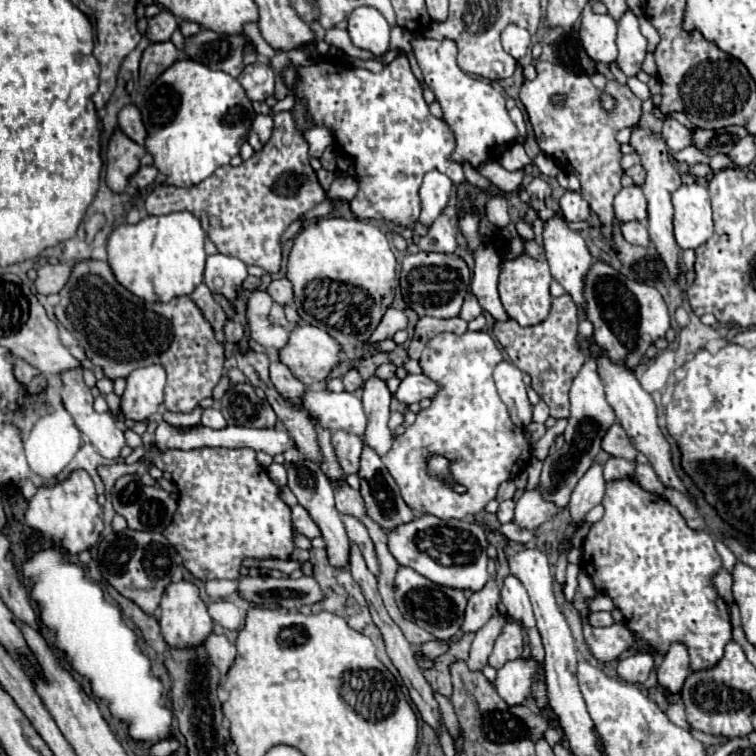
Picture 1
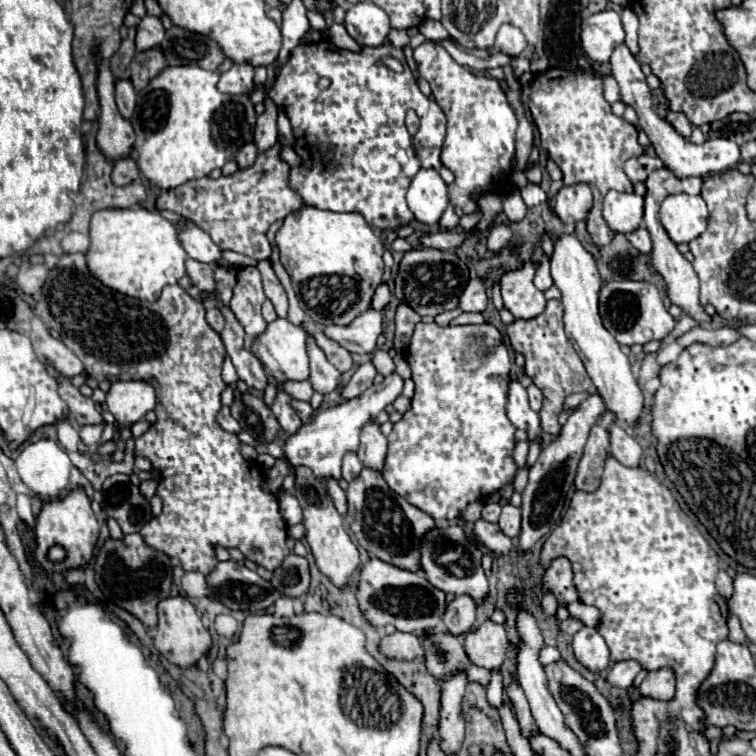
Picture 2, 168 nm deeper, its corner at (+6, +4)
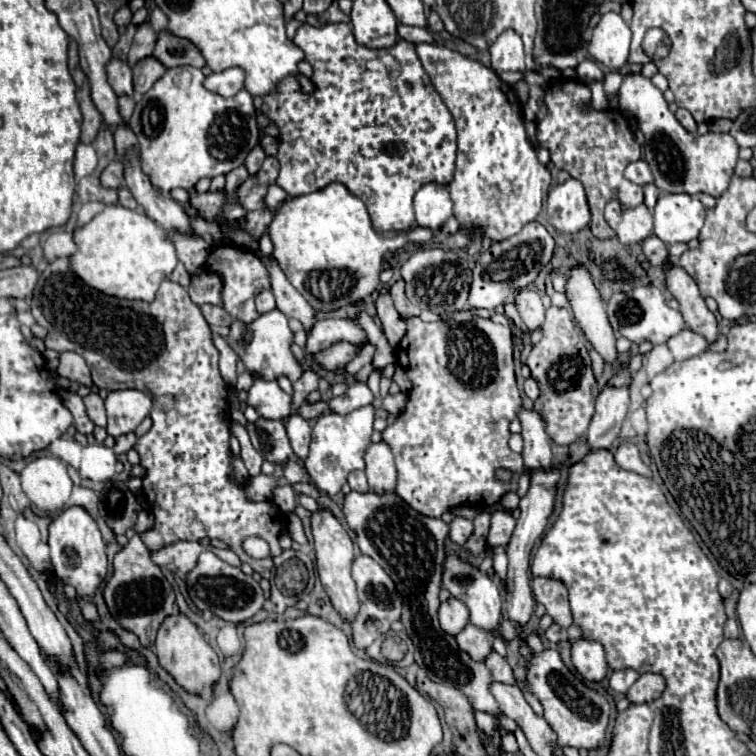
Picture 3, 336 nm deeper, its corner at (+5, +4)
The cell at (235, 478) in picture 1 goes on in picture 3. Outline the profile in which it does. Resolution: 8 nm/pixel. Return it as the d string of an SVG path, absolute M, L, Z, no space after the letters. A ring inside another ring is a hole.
M63 257L63 259L57 259L57 261L49 263L49 267L39 275L39 281L37 281L35 291L33 291L31 313L33 313L35 321L37 321L39 325L43 325L43 327L49 331L47 337L45 337L45 347L47 347L47 349L53 349L53 351L59 351L59 353L61 353L61 351L75 351L75 353L79 353L79 355L85 359L85 363L89 365L91 375L93 375L93 383L95 383L99 389L115 391L115 389L119 389L119 385L135 385L135 387L139 385L141 389L147 389L147 391L151 393L153 409L151 409L149 415L151 415L151 419L153 419L153 425L151 425L149 433L145 433L143 437L139 437L137 443L135 443L135 451L137 451L139 457L141 457L141 467L145 469L145 475L143 475L143 479L141 479L141 481L143 481L143 497L145 497L145 501L147 501L147 505L149 505L149 511L155 513L155 515L153 515L153 517L155 517L155 527L153 527L149 533L143 533L143 535L141 535L141 539L145 541L147 549L159 549L159 547L163 547L163 545L167 545L167 543L175 543L175 541L197 541L197 539L203 539L203 537L207 537L207 539L219 539L219 541L223 541L233 553L237 553L239 559L241 559L243 563L249 563L261 577L269 579L269 573L271 573L271 569L273 569L273 559L281 553L279 535L281 535L281 531L285 529L285 519L283 519L283 515L281 515L281 509L277 509L275 503L271 503L271 501L263 501L263 503L249 501L249 499L245 497L243 487L239 487L239 485L235 485L235 483L231 483L231 481L227 479L229 469L231 469L231 467L229 467L229 463L231 463L231 449L229 449L231 431L229 431L229 423L227 423L227 419L225 419L225 407L227 407L229 387L227 387L227 383L223 381L223 377L221 377L221 373L219 373L219 367L217 367L219 351L215 349L215 345L213 345L213 341L211 341L211 329L209 329L205 317L201 315L201 309L189 299L189 293L187 293L179 283L173 283L173 281L165 279L165 281L161 283L161 287L159 287L155 299L153 299L151 303L143 303L143 301L139 301L139 303L129 303L127 299L109 297L109 295L103 295L101 291L95 291L95 289L87 287L87 285L69 269L69 259ZM247 537L261 537L261 539L265 539L265 541L269 543L269 547L271 547L269 557L267 557L267 559L253 559L253 557L249 557L249 555L243 551L243 541L245 541Z

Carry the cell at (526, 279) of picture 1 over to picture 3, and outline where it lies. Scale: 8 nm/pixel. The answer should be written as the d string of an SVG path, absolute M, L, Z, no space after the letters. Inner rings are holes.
M523 289L515 297L515 305L517 305L517 311L519 311L521 321L525 323L525 327L529 331L537 329L545 321L545 307L541 303L541 295L539 293L529 291L529 289Z

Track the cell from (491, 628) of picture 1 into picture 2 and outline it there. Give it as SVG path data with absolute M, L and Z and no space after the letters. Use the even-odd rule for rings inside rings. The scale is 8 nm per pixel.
M464 669L456 671L442 687L442 709L440 709L440 737L442 749L446 753L456 753L464 739L464 717L462 717L462 697L466 691L468 673Z

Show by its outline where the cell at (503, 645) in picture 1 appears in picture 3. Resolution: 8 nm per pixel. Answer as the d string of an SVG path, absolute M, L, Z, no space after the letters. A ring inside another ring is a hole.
M471 623L465 625L465 629L461 629L461 633L455 635L455 639L459 649L465 651L473 661L483 661L491 651L491 637Z

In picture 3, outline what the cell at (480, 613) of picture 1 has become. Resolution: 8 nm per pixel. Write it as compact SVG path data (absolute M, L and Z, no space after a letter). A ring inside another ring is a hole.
M455 597L443 601L439 607L439 623L443 631L447 631L449 635L457 635L469 623L469 611L465 603Z

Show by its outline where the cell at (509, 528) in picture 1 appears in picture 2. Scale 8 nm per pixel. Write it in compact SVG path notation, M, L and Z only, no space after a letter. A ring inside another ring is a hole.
M478 519L474 523L474 535L496 555L502 555L506 551L510 551L512 547L512 539L504 537L504 533L500 533L500 527L496 523L488 523L484 519Z

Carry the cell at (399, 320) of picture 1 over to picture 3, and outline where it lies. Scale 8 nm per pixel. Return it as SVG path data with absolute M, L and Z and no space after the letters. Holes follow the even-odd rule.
M325 319L325 321L315 321L313 329L307 333L307 343L305 343L305 353L313 355L335 341L349 341L353 345L367 343L365 331L355 325L349 319Z

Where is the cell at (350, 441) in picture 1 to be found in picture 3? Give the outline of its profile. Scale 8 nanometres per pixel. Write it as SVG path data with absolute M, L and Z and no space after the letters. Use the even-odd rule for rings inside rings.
M353 471L349 475L349 487L357 493L367 493L369 491L369 485L367 485L367 477L363 471Z

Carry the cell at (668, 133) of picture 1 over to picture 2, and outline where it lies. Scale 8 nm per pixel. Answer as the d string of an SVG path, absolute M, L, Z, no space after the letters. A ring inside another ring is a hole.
M668 113L666 115L666 121L684 137L684 139L688 139L690 137L690 131L692 131L692 125L690 125L690 121L682 115L682 113Z

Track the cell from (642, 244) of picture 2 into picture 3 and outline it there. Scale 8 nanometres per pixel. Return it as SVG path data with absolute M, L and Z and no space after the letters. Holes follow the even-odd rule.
M655 235L647 237L647 239L641 243L641 247L643 247L643 253L645 253L645 257L647 257L647 261L649 261L651 265L665 269L665 267L671 263L667 245L665 245L661 239L657 239Z

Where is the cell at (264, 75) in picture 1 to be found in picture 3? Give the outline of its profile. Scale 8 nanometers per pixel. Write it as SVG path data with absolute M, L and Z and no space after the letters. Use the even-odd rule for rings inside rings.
M233 67L233 69L219 71L219 73L211 73L209 77L205 77L203 85L205 85L205 89L209 89L213 93L217 91L221 97L233 97L243 89L243 79L245 79L245 73L237 67Z

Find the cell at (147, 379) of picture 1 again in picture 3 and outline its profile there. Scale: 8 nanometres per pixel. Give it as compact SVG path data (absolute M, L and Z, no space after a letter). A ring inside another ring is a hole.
M137 389L111 391L105 399L107 409L107 433L119 437L131 433L151 411L151 397Z

